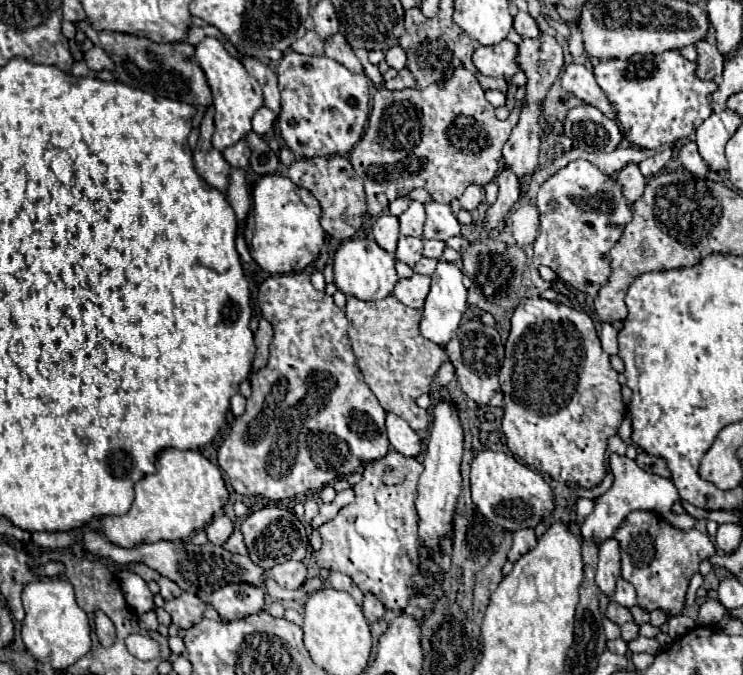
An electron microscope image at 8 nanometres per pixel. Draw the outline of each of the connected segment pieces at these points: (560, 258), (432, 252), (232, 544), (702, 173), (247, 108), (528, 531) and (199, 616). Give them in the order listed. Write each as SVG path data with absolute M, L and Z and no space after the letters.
M575 160L541 184L535 206L541 226L533 244L533 260L549 266L565 284L595 298L611 276L609 250L633 218L633 202L625 200L613 176L587 160Z
M423 240L423 256L427 256L427 258L437 258L439 260L445 248L447 246L441 240Z
M235 530L235 532L231 534L231 538L223 544L223 548L229 550L229 552L233 552L233 554L247 554L247 548L245 548L245 544L243 544L243 534L241 534L239 530Z
M687 142L687 144L681 146L679 160L681 160L683 168L689 170L697 178L705 178L709 174L709 164L705 164L705 160L701 158L695 142Z
M205 38L195 48L195 58L199 66L203 68L207 82L213 92L213 106L215 106L215 134L213 134L213 146L217 150L225 150L233 144L237 144L241 138L245 138L251 132L251 120L257 112L257 108L263 106L261 96L261 84L249 76L249 72L243 68L243 64L233 58L225 46L217 38Z
M525 528L525 530L517 530L515 538L513 538L513 546L509 550L509 560L515 562L519 560L525 552L529 552L531 548L537 546L537 536L533 528Z
M183 592L179 598L173 598L173 600L165 602L163 608L171 614L171 620L177 628L187 630L193 624L199 624L203 620L205 602L201 598L197 598L195 594Z

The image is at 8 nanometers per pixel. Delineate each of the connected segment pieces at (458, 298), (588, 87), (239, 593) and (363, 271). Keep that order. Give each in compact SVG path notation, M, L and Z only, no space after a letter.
M439 260L437 270L431 276L431 290L427 294L423 308L423 320L419 326L421 334L439 346L445 346L455 336L455 330L459 328L465 310L467 310L467 288L463 286L463 272L457 268L457 264Z
M569 64L563 70L561 84L563 84L563 88L567 92L575 94L585 104L591 104L591 106L599 108L605 116L609 116L611 120L617 122L617 112L613 112L613 104L609 104L609 98L605 96L605 92L601 90L601 86L595 82L593 72L589 72L585 66Z
M231 582L215 590L209 604L219 612L221 620L231 622L261 612L265 608L265 590L249 582Z
M353 238L341 242L341 248L337 250L333 258L333 270L335 270L335 286L345 292L347 296L355 296L359 300L383 300L389 296L399 282L395 272L395 258L393 254L385 252L377 246L373 238Z

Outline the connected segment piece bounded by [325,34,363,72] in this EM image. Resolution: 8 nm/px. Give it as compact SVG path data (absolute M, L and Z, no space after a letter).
M333 34L333 36L329 36L329 40L325 40L325 56L337 60L339 64L347 66L353 72L363 72L361 62L357 60L355 52L351 50L351 46L347 44L347 40L341 34Z

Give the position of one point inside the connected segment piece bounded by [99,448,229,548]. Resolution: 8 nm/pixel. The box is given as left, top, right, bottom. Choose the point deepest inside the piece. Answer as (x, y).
(182, 497)

